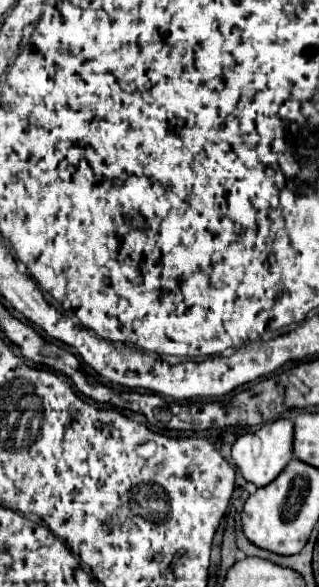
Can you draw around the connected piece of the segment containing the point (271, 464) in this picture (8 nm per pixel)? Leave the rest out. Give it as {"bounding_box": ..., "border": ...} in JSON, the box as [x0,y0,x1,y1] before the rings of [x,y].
{"bounding_box":[232,419,294,487],"border":[[[276,419],[260,427],[256,433],[246,433],[238,437],[238,441],[232,447],[232,459],[248,483],[254,483],[256,487],[264,487],[276,475],[280,475],[280,471],[292,459],[292,435],[294,435],[292,431],[294,431],[292,421]]]}

